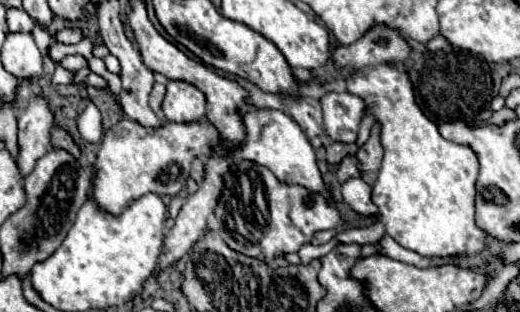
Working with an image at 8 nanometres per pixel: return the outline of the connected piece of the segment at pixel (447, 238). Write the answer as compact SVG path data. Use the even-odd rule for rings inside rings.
M374 27L350 47L338 47L332 55L336 67L354 67L348 75L348 91L360 95L376 121L382 123L384 161L372 189L372 201L380 209L376 223L348 233L340 231L330 243L314 247L304 245L298 253L302 263L324 257L338 243L376 243L382 235L390 235L402 247L420 253L422 257L474 257L488 249L490 235L476 225L476 153L444 139L438 127L420 111L414 101L414 89L406 73L400 73L394 63L404 61L410 49L398 31Z

